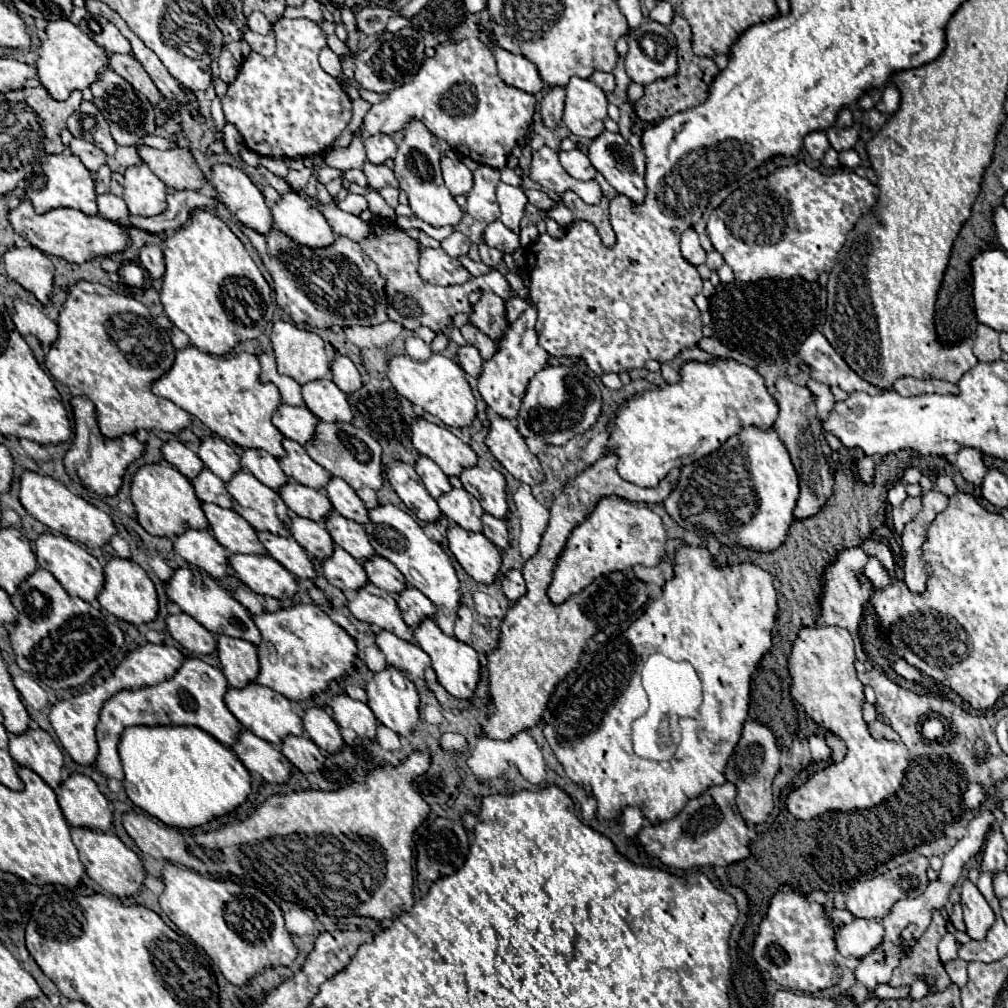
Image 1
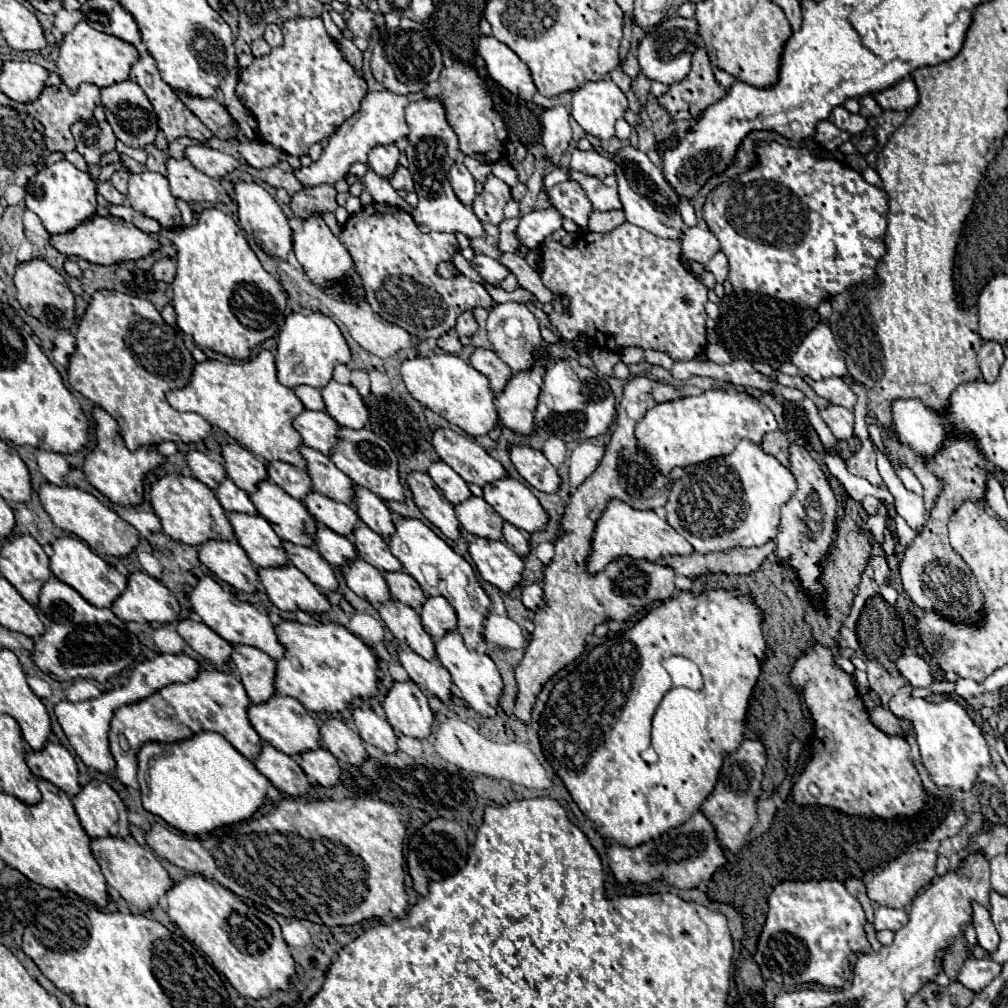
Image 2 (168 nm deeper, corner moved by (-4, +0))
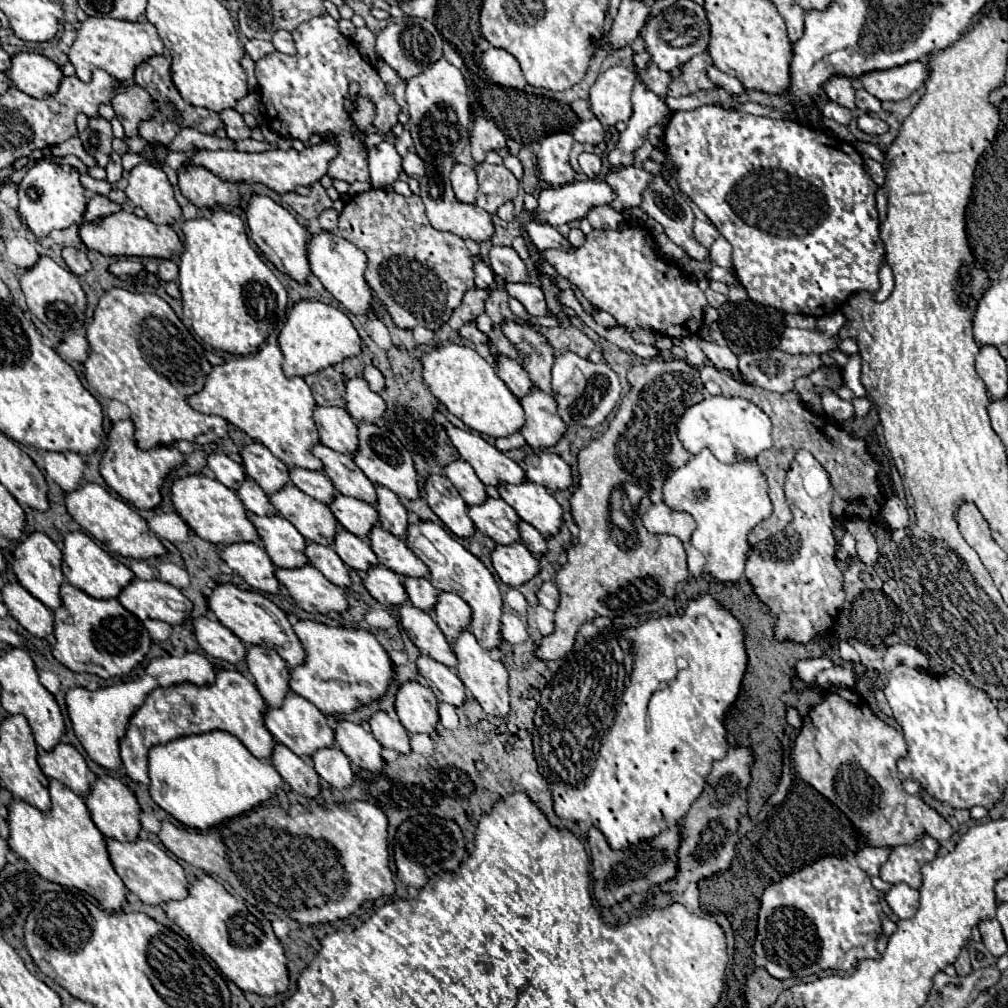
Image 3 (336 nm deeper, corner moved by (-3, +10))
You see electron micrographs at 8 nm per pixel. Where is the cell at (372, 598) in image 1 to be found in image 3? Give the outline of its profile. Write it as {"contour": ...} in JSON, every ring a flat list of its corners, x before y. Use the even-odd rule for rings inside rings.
{"contour":[[411,602,399,606,397,612,401,626,421,654,427,654,449,668,455,668,455,654,451,652,449,642,445,640,443,632,439,632,439,626,427,612,415,608]]}

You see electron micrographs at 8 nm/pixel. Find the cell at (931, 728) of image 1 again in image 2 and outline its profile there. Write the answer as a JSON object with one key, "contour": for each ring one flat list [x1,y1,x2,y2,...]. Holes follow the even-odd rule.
{"contour":[[902,686,888,702,894,716,904,718,912,724,912,732,916,736,916,744,920,748,922,764,926,766,932,782,938,788,952,790,972,790,978,780,978,770,982,766,992,766,994,760,988,750,986,734,980,724,966,712,964,702,952,696,944,696,940,702,930,702,926,698,914,696,912,686]]}

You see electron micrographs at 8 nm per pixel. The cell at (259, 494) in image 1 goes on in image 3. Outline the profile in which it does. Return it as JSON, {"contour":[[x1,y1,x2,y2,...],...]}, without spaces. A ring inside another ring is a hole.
{"contour":[[287,482,281,490,273,492,269,500,275,512,287,518,299,530,299,534,303,534,309,542,323,544,323,546,333,544,337,520,335,516,331,516,327,504,307,496,291,482]]}

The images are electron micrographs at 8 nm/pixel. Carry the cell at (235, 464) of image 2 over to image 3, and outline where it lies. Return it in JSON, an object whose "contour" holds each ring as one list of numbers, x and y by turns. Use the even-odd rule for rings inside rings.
{"contour":[[251,442,241,450,241,462,247,476,253,478,265,494,277,492,289,482,289,468,259,442]]}

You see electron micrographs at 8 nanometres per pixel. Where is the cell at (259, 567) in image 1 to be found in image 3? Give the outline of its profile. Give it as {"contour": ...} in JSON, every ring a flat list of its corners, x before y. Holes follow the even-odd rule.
{"contour":[[311,564,301,568,277,568,277,580,287,588,293,602,305,612,345,612,347,600,343,590,331,584,317,568]]}

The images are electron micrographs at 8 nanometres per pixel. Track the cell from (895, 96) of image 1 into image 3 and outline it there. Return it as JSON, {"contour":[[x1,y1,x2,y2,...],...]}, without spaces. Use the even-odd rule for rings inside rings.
{"contour":[[909,62,899,68,889,68,883,72,869,72,867,76,861,76,861,82,867,92,871,92,875,98,883,100,905,100,913,92,923,86,927,76,927,64,925,62]]}

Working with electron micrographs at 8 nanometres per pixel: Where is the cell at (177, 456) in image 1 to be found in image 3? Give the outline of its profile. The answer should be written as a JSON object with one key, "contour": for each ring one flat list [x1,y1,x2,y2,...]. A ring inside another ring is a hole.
{"contour":[[209,454,207,456,207,466,213,470,217,480,221,484,225,484,229,490,237,490,239,480,245,478,243,466,237,460,229,458,227,454]]}

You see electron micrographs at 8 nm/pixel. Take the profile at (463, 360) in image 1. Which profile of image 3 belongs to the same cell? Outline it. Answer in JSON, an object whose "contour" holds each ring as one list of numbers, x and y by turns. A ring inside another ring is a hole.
{"contour":[[497,354,497,358,495,358,495,372,517,398,525,396,529,392,529,388,533,388,533,384,529,380,527,372,523,370,523,366,517,360,509,358,509,356]]}

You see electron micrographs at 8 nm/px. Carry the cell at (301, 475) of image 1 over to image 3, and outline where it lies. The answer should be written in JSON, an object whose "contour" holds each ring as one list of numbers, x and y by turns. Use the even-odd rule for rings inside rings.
{"contour":[[315,444,311,448,311,454,317,456,323,462,323,472,331,478,335,490,339,494,375,504,375,486,363,472,355,466,349,454,335,452,323,444]]}

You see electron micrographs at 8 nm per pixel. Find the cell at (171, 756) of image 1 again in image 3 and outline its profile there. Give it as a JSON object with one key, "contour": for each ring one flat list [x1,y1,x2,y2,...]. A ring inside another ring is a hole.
{"contour":[[213,730,207,734,183,736,149,750,149,794,167,814,187,828,207,830,227,818,239,816,269,800,283,778,271,762,255,758,233,734]]}

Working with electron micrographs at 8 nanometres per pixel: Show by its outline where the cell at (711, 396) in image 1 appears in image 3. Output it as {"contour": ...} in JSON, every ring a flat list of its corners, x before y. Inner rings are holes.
{"contour":[[709,396,681,414,681,418,677,420,677,436,689,454,699,454,703,448,709,448,721,462,735,462,741,458,757,458,759,452,771,448,771,420,759,406,745,398]]}

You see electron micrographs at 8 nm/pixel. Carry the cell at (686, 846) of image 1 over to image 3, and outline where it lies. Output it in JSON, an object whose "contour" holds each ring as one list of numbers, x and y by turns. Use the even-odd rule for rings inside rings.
{"contour":[[681,826,667,828,659,836,639,842,627,850,613,850,599,828,587,832,591,846,593,864,593,892,601,906,613,906,631,894,645,894,649,888,667,882,679,872,679,846,681,846]]}

